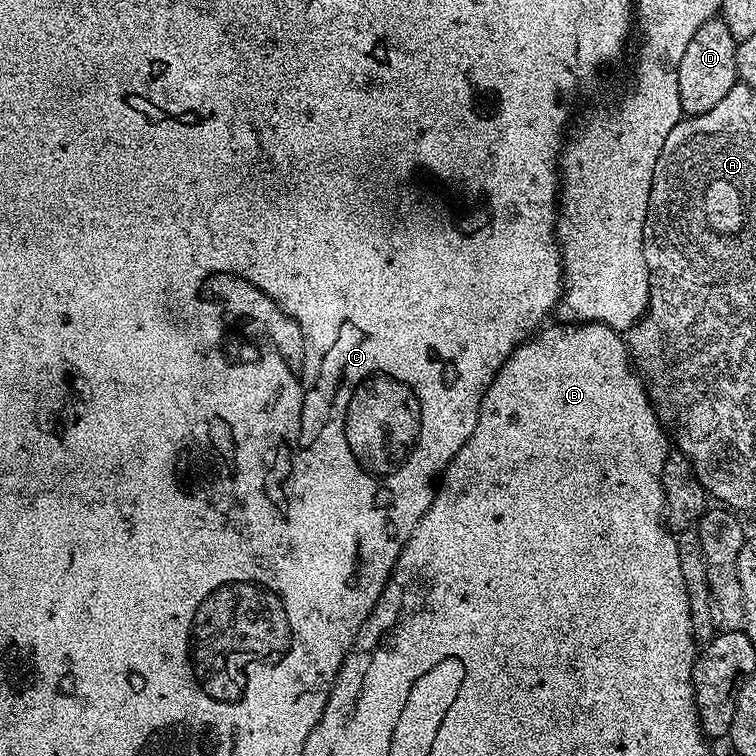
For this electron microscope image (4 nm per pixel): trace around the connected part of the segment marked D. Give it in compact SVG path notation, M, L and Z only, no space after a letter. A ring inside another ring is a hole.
M713 18L702 22L702 26L698 26L694 38L690 38L686 46L686 54L682 54L682 66L678 66L678 98L682 102L682 113L685 117L706 114L706 110L714 110L714 106L718 106L718 102L722 102L722 98L726 98L726 94L730 94L730 90L738 83L737 45L734 34L730 34L723 18Z

